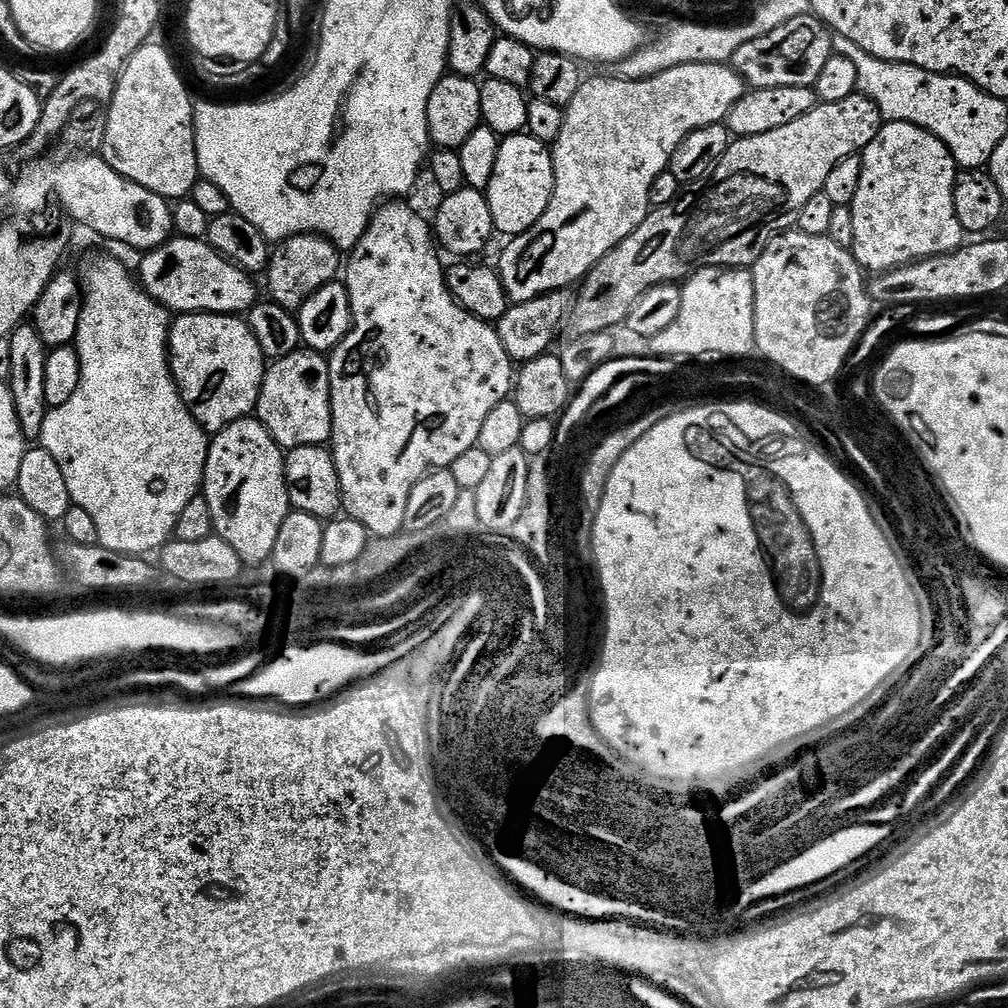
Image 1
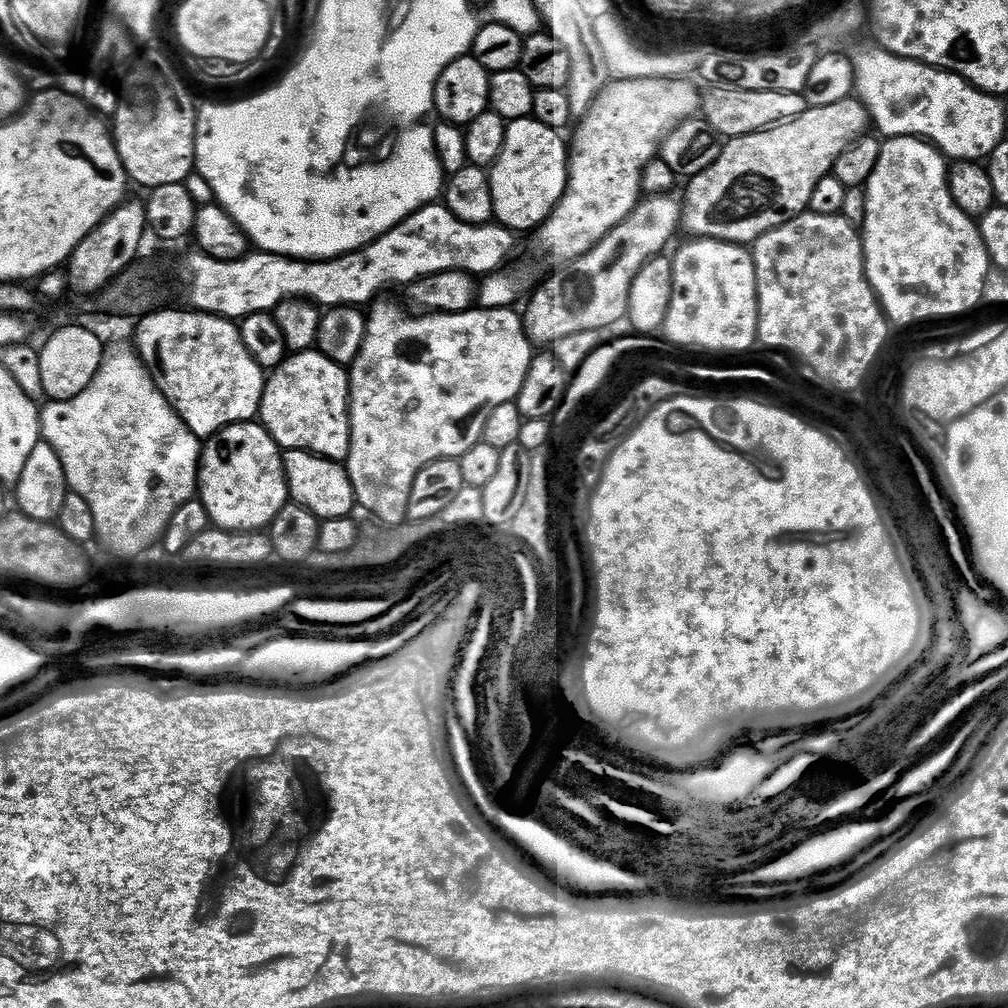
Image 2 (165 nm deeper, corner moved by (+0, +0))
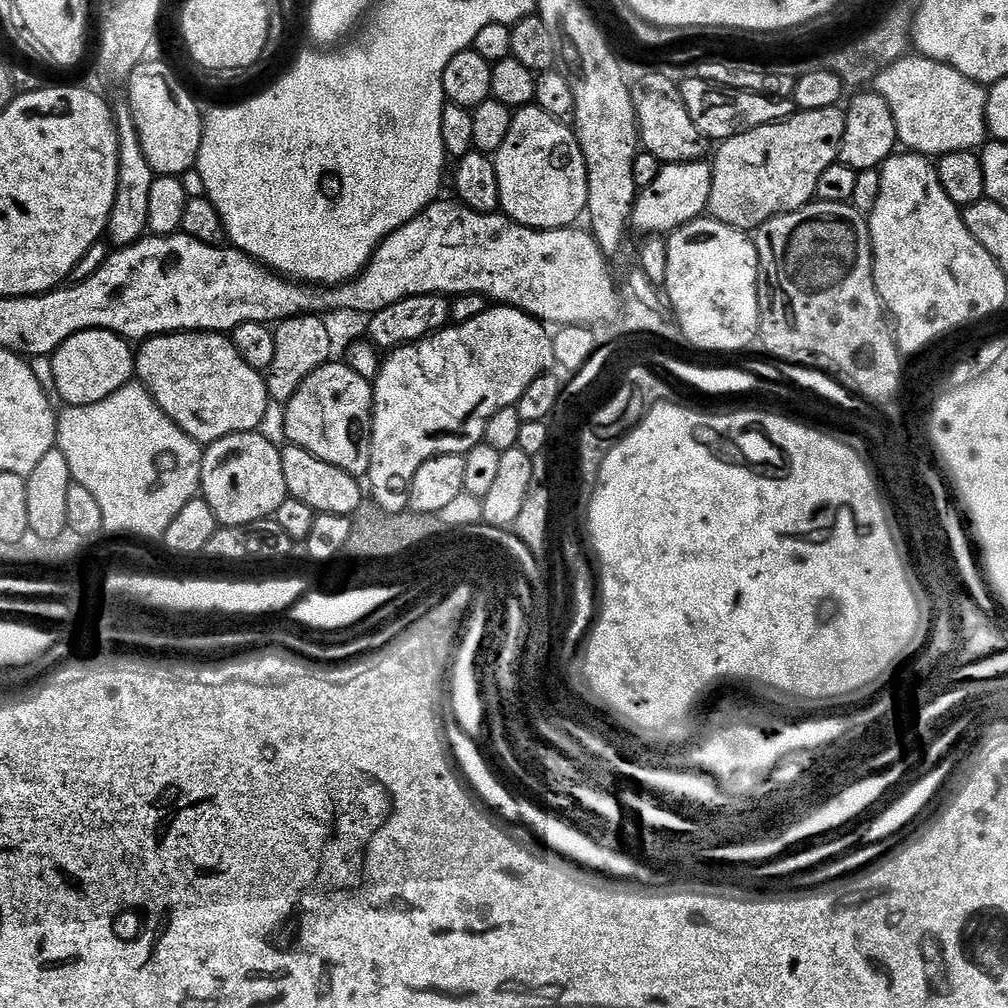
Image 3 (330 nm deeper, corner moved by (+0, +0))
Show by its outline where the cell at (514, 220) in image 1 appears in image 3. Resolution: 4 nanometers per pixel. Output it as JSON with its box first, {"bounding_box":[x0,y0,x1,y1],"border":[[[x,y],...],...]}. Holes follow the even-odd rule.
{"bounding_box":[494,106,588,228],"border":[[[535,106],[515,109],[506,142],[494,153],[498,174],[499,211],[527,228],[571,228],[585,215],[588,206],[588,175],[576,133],[563,120],[555,120]]]}

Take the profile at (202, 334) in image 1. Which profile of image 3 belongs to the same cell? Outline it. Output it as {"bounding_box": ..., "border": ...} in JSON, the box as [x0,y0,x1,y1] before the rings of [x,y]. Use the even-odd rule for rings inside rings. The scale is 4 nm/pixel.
{"bounding_box":[134,332,270,446],"border":[[[172,332],[169,336],[152,336],[139,345],[134,356],[134,372],[158,407],[201,446],[239,432],[257,431],[270,405],[267,379],[244,361],[227,335],[219,332]]]}

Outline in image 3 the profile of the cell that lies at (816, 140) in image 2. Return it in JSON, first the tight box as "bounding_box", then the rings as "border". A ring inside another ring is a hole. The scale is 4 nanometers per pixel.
{"bounding_box":[707,106,845,233],"border":[[[837,106],[828,109],[796,110],[790,118],[777,124],[758,126],[749,132],[738,134],[723,141],[711,157],[712,185],[707,215],[726,226],[739,228],[741,232],[751,233],[761,228],[770,218],[793,212],[813,203],[818,178],[826,166],[837,163],[840,143],[844,133],[845,109]]]}

